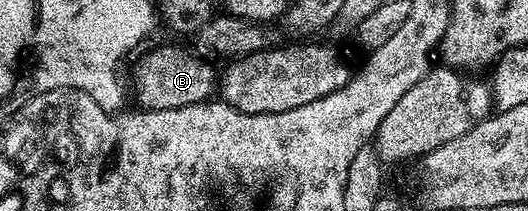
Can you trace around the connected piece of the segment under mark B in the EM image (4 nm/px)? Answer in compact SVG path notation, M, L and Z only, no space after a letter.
M160 46L137 64L136 71L132 74L132 86L136 89L136 98L144 110L186 108L207 102L217 93L218 70L212 67L215 65L191 49L188 50L183 50L180 46Z

